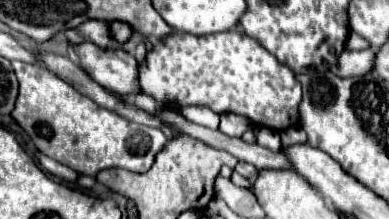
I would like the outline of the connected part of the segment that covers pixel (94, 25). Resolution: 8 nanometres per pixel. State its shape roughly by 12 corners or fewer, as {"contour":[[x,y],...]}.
{"contour":[[86,20],[66,32],[70,44],[94,42],[106,48],[110,22]]}

